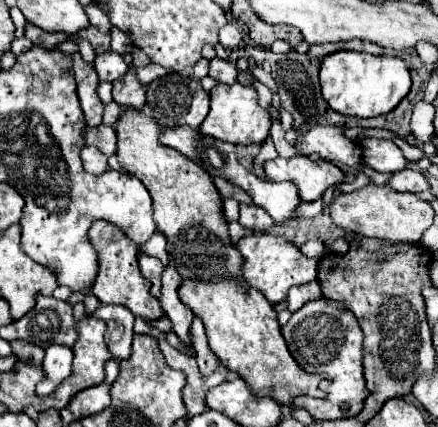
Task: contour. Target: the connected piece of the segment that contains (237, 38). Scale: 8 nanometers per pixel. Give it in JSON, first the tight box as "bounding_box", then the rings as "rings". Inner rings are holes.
{"bounding_box":[220,22,242,48],"rings":[[[228,22],[228,24],[220,30],[220,44],[222,44],[224,48],[236,48],[240,42],[242,42],[240,30],[238,30],[232,22]]]}

